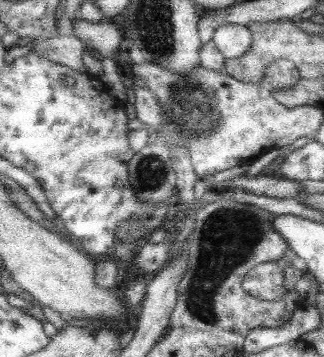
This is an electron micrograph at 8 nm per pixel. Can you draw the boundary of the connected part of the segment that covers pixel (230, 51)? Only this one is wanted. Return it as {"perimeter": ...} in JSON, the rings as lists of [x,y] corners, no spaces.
{"perimeter":[[[224,24],[214,30],[210,40],[223,59],[232,59],[244,54],[250,46],[250,31],[243,25]]]}

